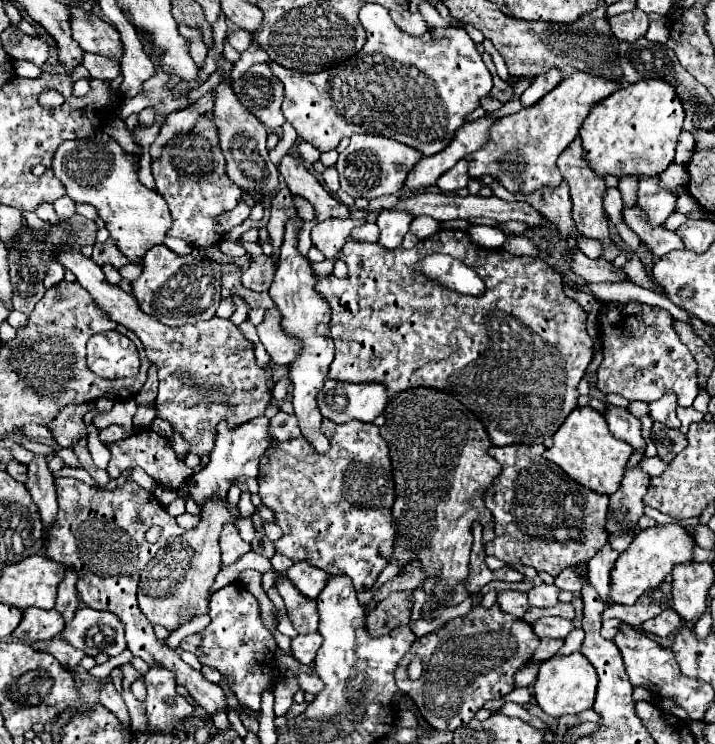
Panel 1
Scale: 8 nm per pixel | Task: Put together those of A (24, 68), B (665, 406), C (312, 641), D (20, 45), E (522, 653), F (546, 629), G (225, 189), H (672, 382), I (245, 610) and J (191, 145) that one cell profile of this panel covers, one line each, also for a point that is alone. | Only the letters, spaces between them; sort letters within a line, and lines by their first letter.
A
B
C
D
E
F
G J
H
I

